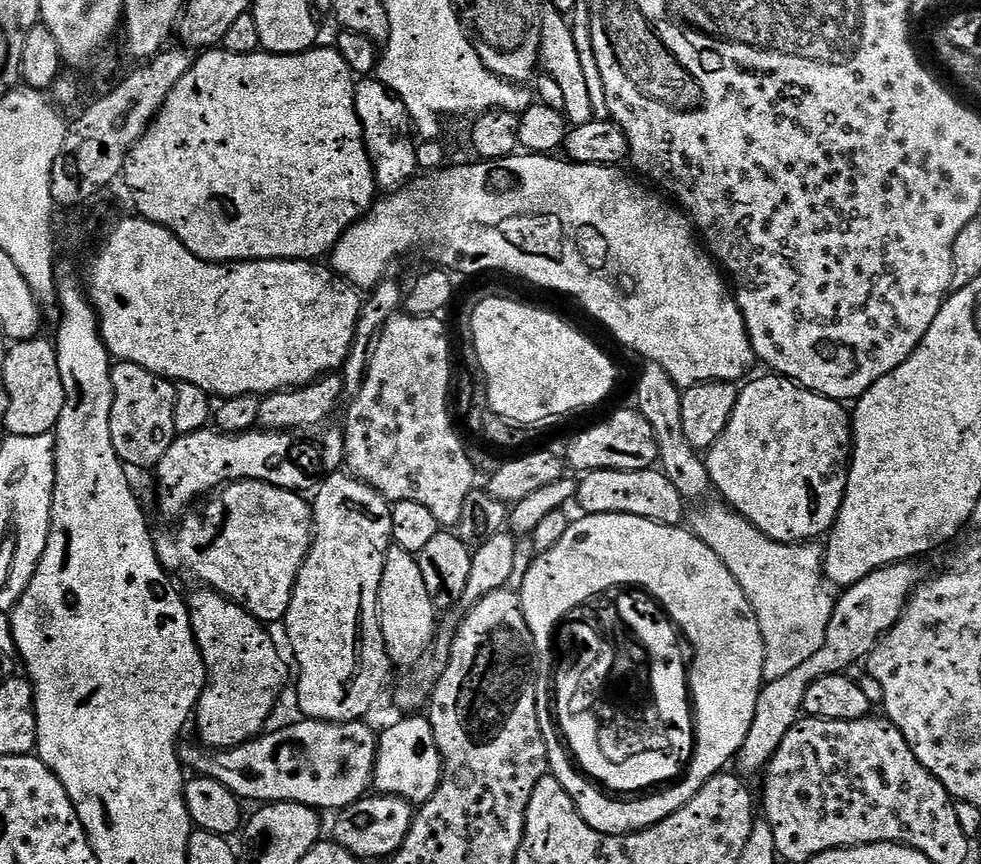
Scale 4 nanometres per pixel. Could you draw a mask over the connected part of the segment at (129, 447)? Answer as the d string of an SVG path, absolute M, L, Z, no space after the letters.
M116 362L112 366L112 385L114 386L114 406L110 410L110 438L121 464L129 469L155 469L156 463L162 458L162 454L166 454L166 450L170 450L170 446L176 441L177 437L174 430L176 384L164 376L146 370L142 366Z

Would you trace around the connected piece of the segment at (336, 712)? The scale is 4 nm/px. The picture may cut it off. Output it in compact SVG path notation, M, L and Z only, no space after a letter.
M333 474L323 481L315 489L316 500L311 501L312 506L312 545L308 547L308 557L300 567L300 573L296 576L296 585L292 591L290 610L282 621L283 627L288 627L288 640L292 643L292 652L296 655L296 664L300 667L300 681L296 684L296 704L300 707L299 715L309 720L329 720L332 724L347 724L350 720L360 720L372 708L372 703L380 696L384 683L388 680L388 648L382 638L380 629L380 611L378 610L378 590L382 582L382 570L384 569L384 555L392 544L392 531L390 530L390 518L392 517L392 505L378 490L374 490L369 484L364 484L351 474Z

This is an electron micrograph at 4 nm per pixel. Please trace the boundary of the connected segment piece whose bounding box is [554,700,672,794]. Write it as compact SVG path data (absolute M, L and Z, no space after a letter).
M559 700L554 705L560 726L570 744L569 751L573 754L575 761L579 767L593 780L600 783L603 787L608 786L609 791L618 794L634 794L637 792L644 792L654 787L666 784L672 775L672 759L667 754L660 750L652 750L648 753L642 754L638 749L632 748L632 744L628 744L628 740L623 741L618 736L612 738L601 738L601 736L594 730L590 731L590 712L591 705L582 700Z

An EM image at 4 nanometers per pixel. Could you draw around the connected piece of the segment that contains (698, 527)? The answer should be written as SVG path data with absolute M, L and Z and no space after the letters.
M705 503L692 516L690 531L734 574L734 582L742 586L742 594L750 602L758 618L764 639L764 678L777 680L790 674L798 663L796 657L796 628L811 624L823 626L830 622L833 593L828 593L824 578L824 553L816 542L783 544L758 531L749 520L733 512L727 504Z

